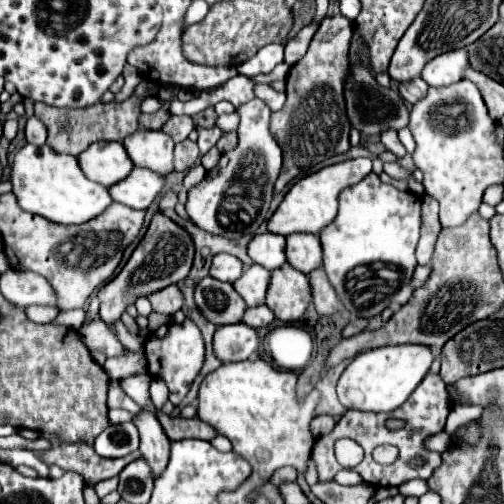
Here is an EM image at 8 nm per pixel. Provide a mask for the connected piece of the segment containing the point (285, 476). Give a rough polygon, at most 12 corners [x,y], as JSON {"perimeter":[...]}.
{"perimeter":[[290,466],[278,469],[271,483],[279,487],[281,483],[297,479],[297,471]]}

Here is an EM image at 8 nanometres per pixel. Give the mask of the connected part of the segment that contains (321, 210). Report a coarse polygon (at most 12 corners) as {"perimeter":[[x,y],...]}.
{"perimeter":[[346,160],[298,180],[268,220],[290,236],[320,234],[338,214],[342,190],[372,172]]}

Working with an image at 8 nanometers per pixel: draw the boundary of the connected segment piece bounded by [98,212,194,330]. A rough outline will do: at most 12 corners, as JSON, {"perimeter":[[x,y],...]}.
{"perimeter":[[162,212],[120,274],[98,290],[108,328],[190,272],[188,232]]}

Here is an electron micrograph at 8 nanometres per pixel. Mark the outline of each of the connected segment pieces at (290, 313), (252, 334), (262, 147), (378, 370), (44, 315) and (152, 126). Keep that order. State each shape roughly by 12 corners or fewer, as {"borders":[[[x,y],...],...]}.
{"borders":[[[288,262],[272,270],[268,308],[298,322],[312,304],[308,276]],[[242,322],[220,326],[214,352],[222,362],[248,360],[258,332]],[[238,108],[238,146],[188,192],[190,220],[238,240],[266,220],[282,150],[270,108]],[[424,344],[360,352],[338,380],[348,410],[392,412],[428,374]],[[28,306],[24,312],[32,322],[52,322],[52,308]],[[160,108],[154,114],[142,114],[140,126],[160,130],[170,112]]]}

